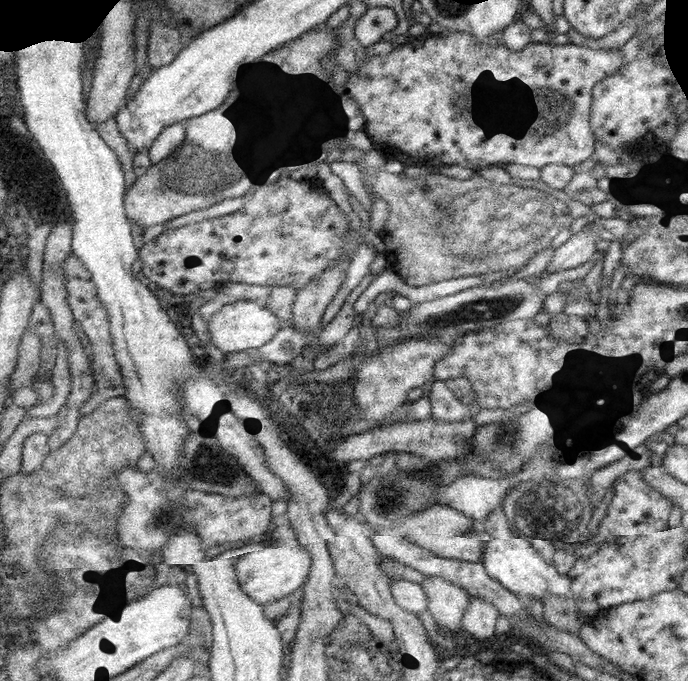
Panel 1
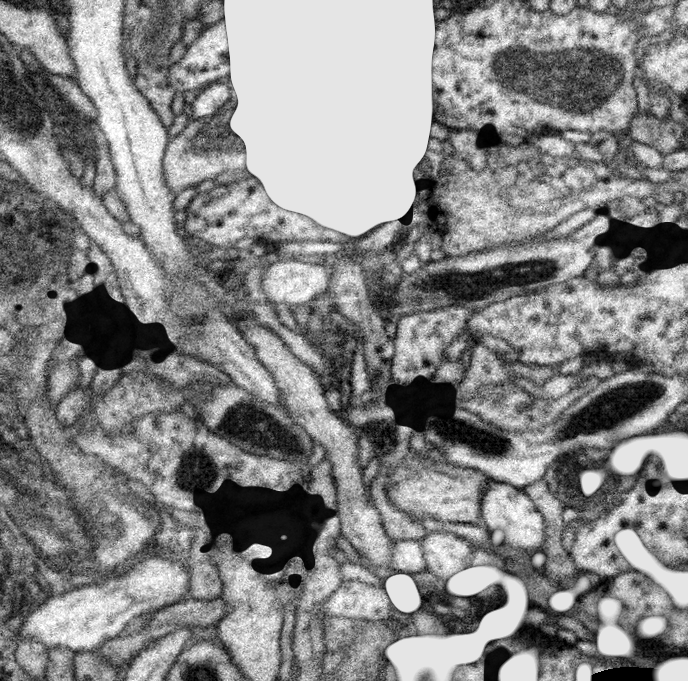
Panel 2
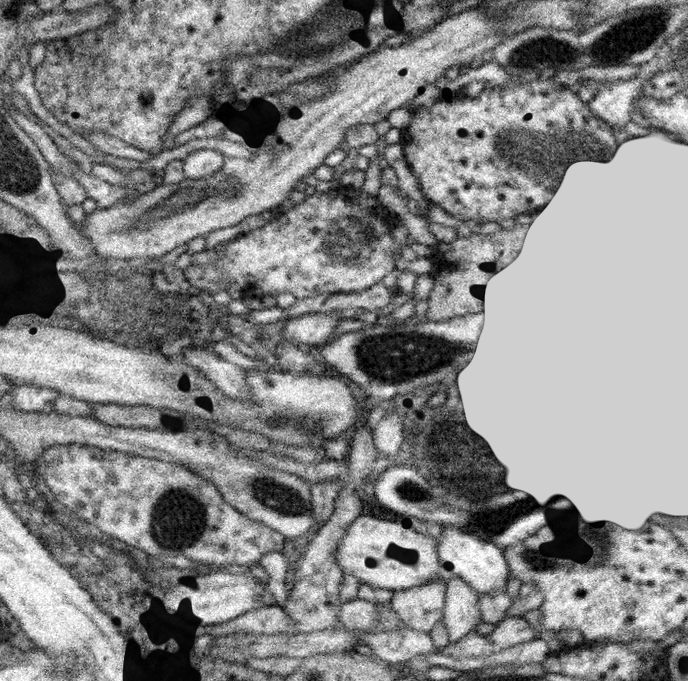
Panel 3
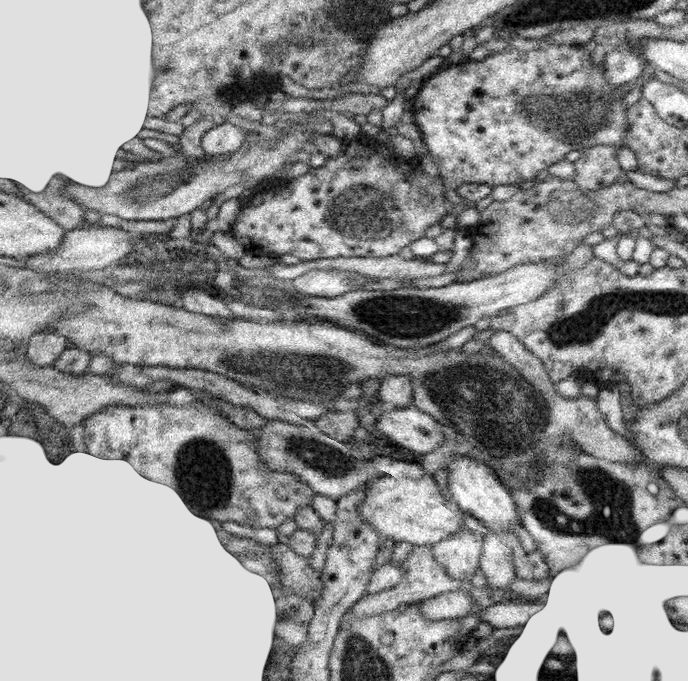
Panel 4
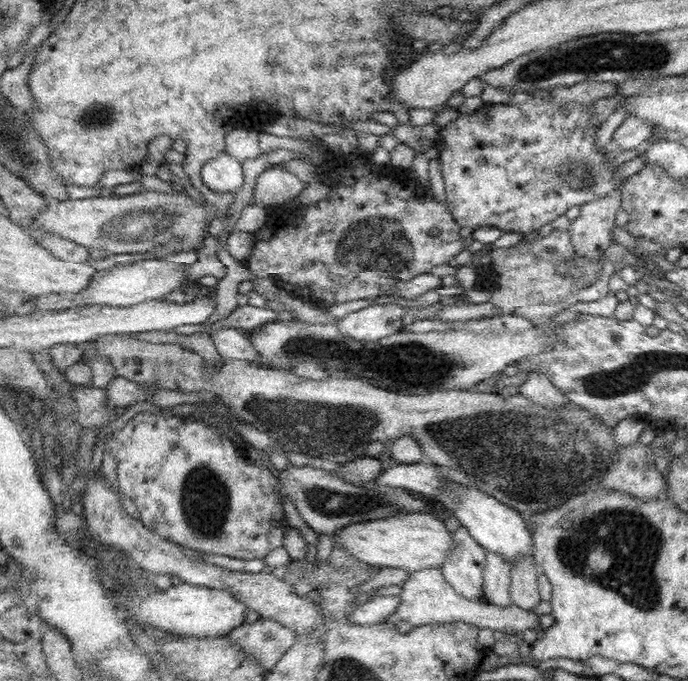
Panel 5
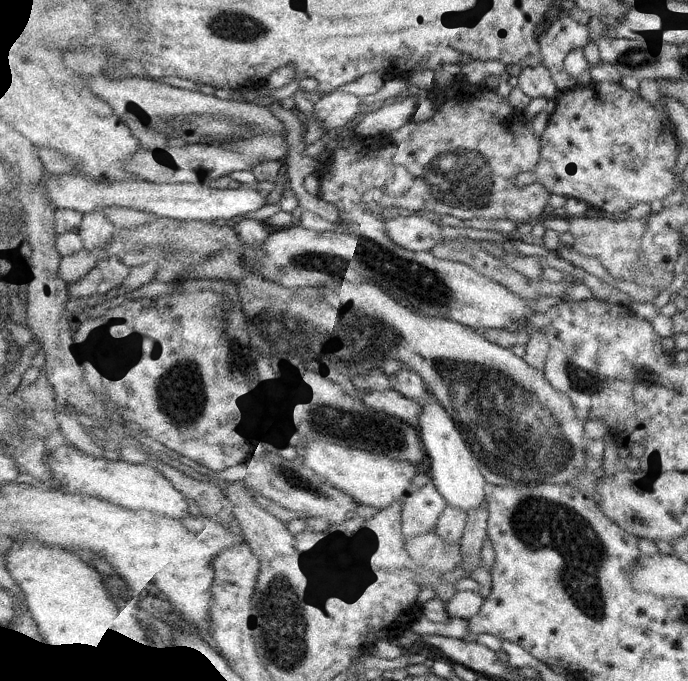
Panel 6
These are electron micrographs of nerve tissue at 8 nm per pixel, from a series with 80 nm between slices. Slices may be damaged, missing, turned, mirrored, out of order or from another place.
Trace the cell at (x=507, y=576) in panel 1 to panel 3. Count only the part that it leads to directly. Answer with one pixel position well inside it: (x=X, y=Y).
(x=483, y=564)

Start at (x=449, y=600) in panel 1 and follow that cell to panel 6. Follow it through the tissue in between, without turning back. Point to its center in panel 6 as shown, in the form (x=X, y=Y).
(x=421, y=512)

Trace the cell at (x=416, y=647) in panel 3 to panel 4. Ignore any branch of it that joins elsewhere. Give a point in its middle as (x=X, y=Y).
(x=454, y=605)

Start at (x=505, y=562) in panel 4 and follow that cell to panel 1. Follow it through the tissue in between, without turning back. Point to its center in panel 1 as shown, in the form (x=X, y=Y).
(x=480, y=621)

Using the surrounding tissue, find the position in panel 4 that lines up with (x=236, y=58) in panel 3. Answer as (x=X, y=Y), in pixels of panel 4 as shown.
(x=260, y=28)

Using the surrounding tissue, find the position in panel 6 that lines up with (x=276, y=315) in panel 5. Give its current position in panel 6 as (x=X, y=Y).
(x=307, y=222)

